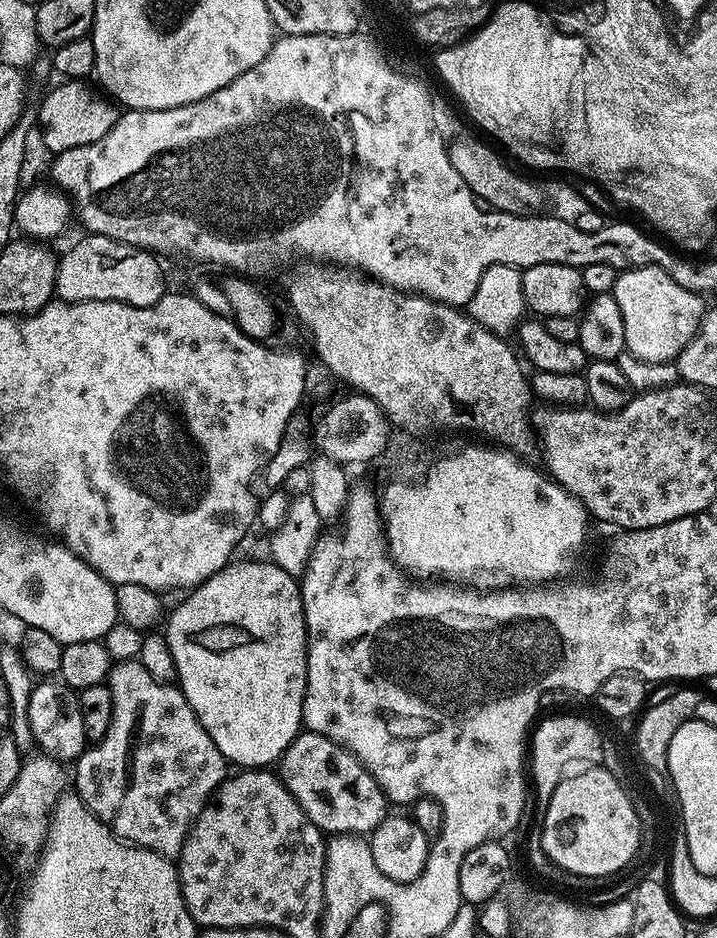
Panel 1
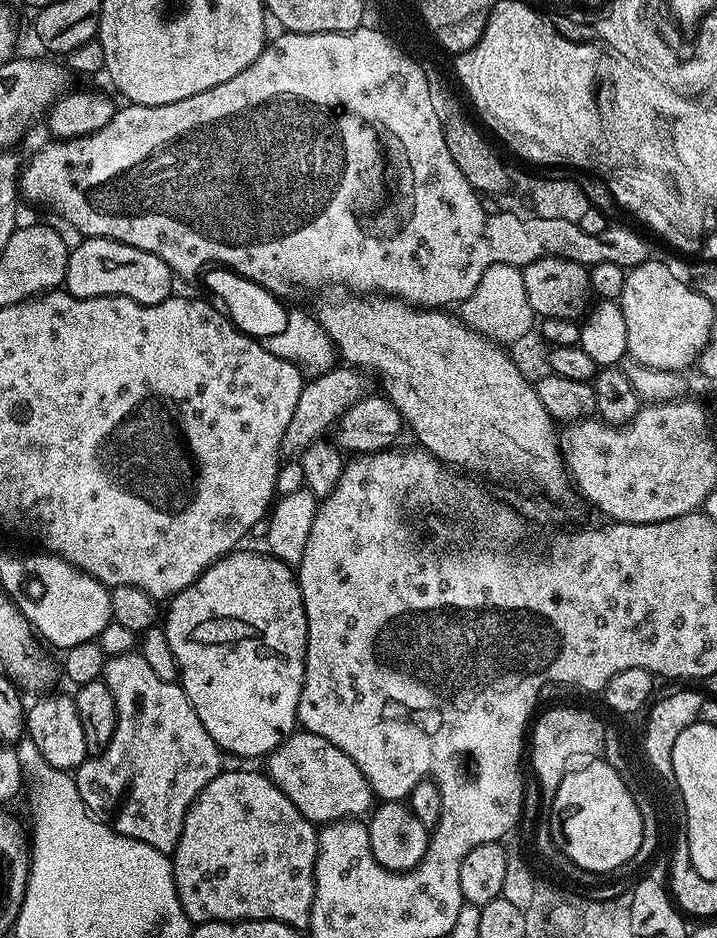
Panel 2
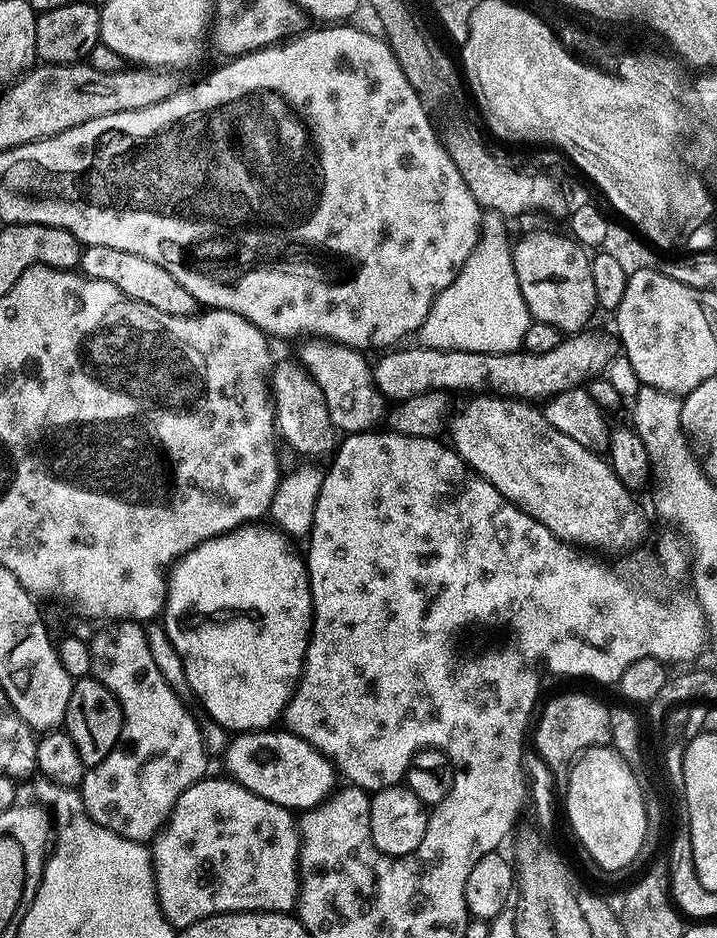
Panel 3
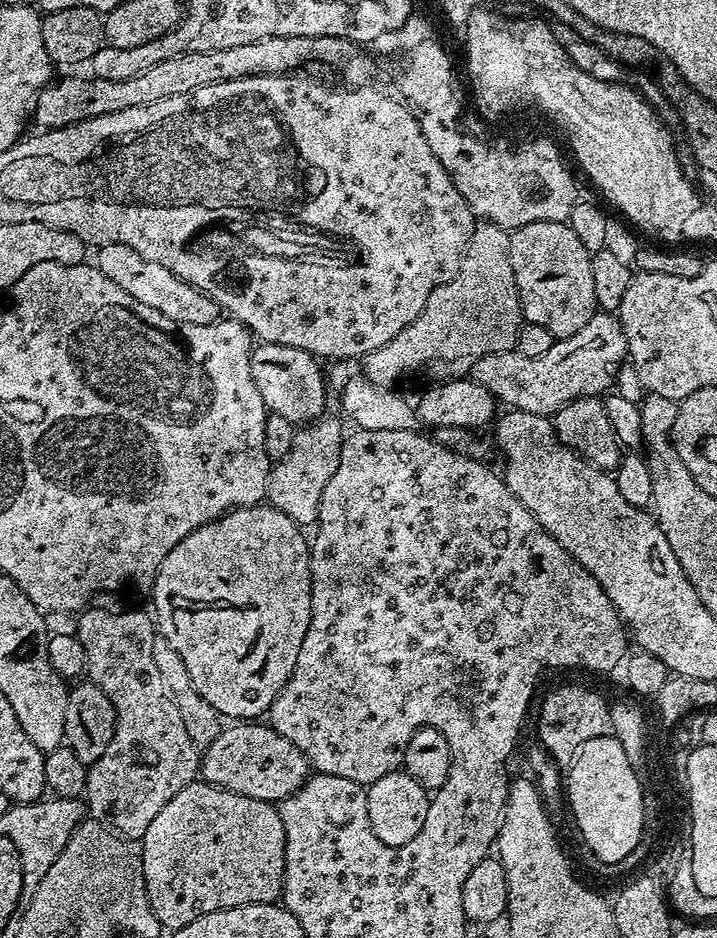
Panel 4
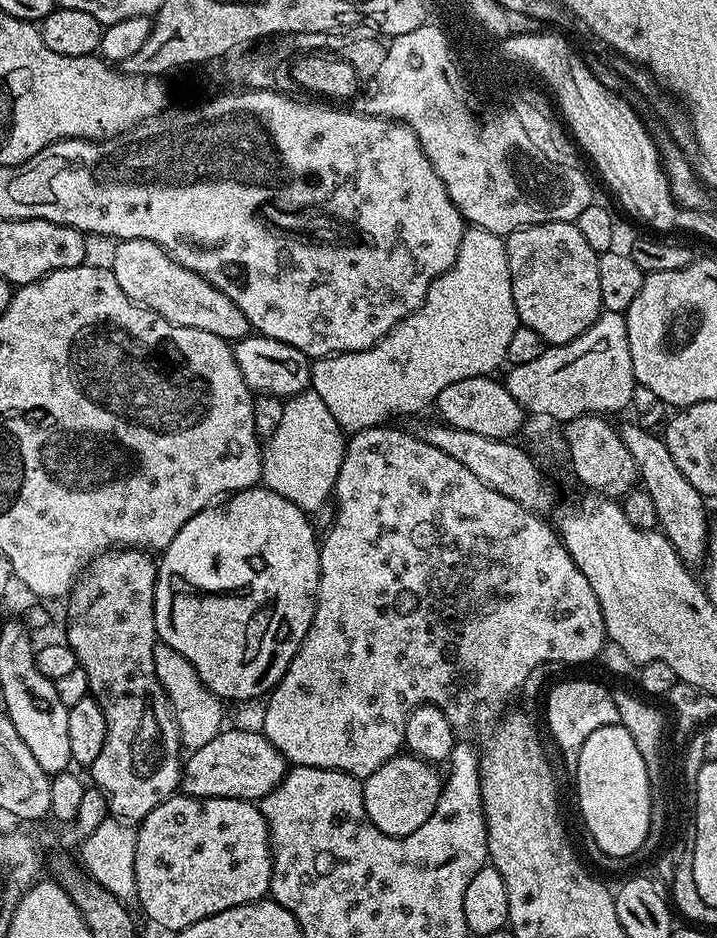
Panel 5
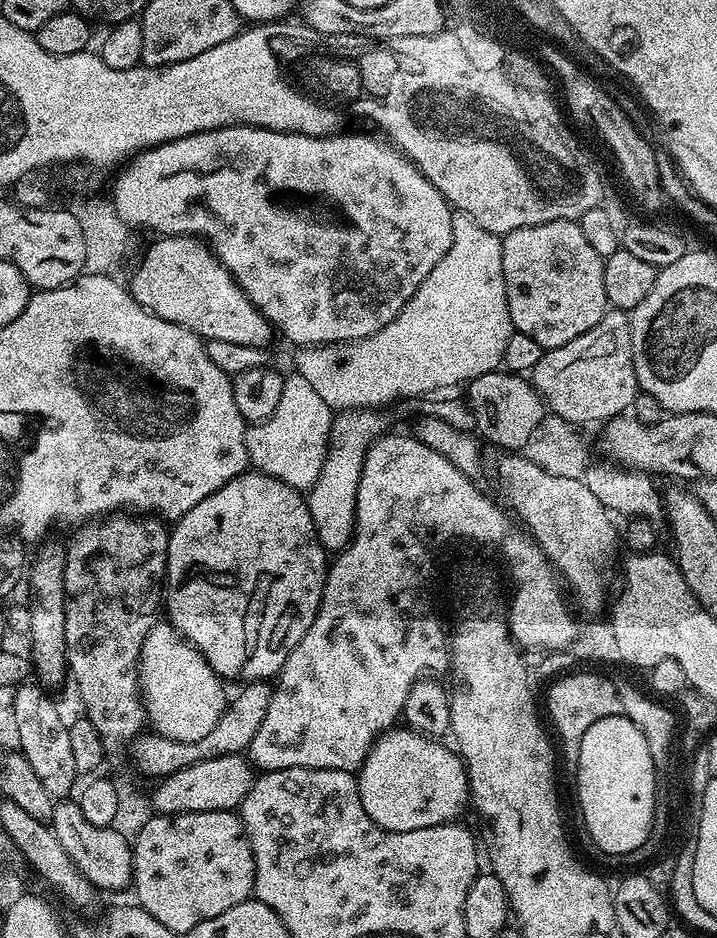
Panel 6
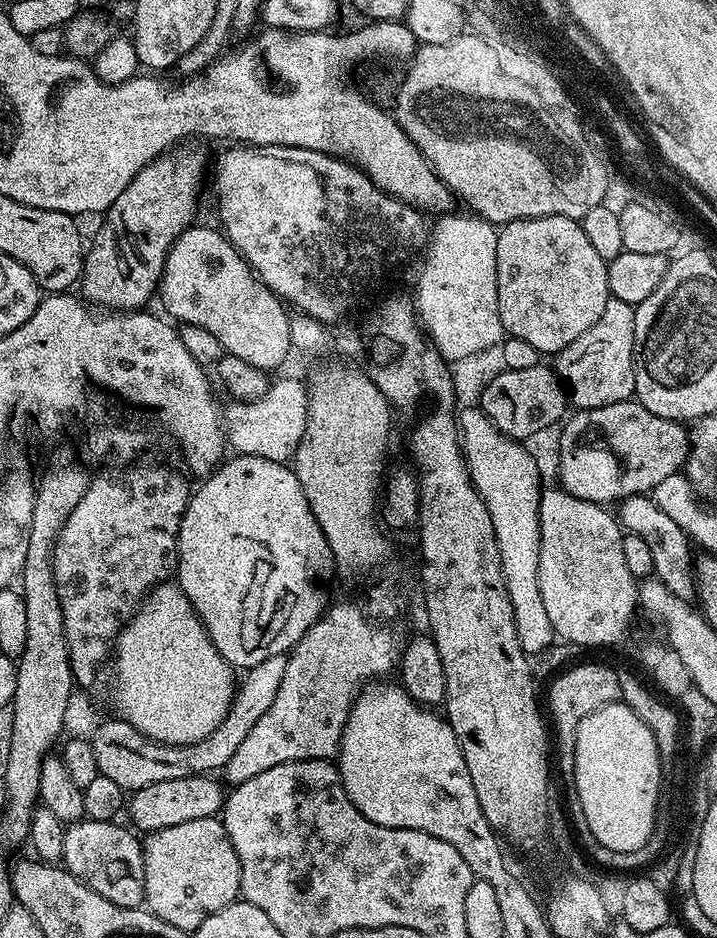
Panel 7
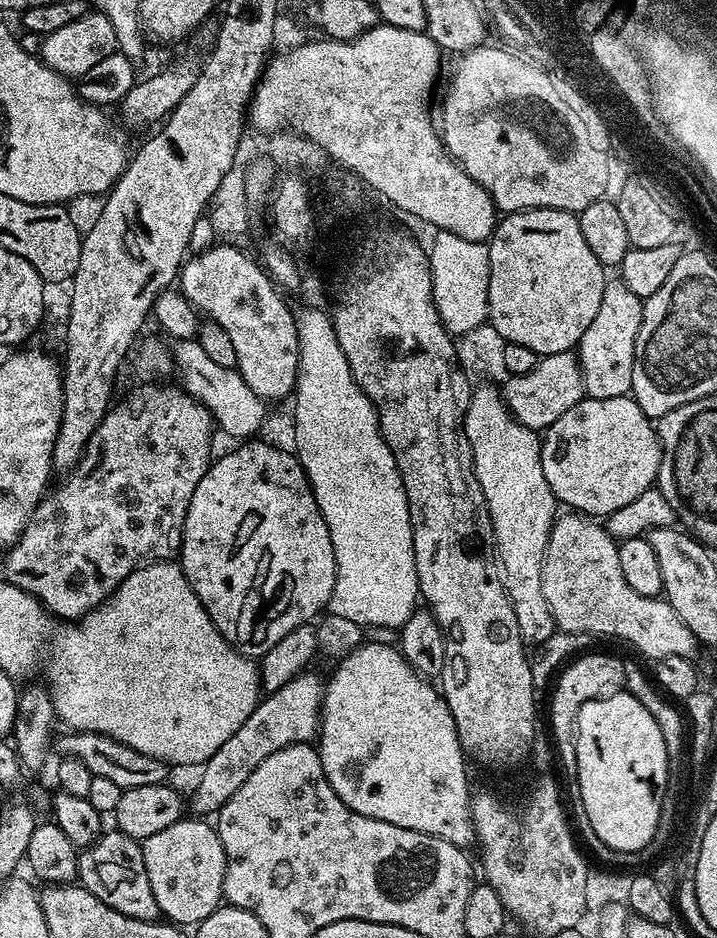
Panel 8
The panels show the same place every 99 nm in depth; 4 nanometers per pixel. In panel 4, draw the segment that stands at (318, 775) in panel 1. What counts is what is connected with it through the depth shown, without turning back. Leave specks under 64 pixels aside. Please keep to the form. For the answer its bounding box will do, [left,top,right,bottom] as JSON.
[199,722,310,802]

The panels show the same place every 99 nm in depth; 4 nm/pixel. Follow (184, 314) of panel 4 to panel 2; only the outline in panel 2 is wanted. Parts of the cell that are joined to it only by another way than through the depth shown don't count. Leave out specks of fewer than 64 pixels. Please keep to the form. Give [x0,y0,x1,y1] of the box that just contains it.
[63,236,174,304]

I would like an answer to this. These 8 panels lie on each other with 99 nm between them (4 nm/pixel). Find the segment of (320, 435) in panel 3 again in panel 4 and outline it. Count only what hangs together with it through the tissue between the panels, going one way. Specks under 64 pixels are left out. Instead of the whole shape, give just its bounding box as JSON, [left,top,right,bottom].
[250,343,328,426]

